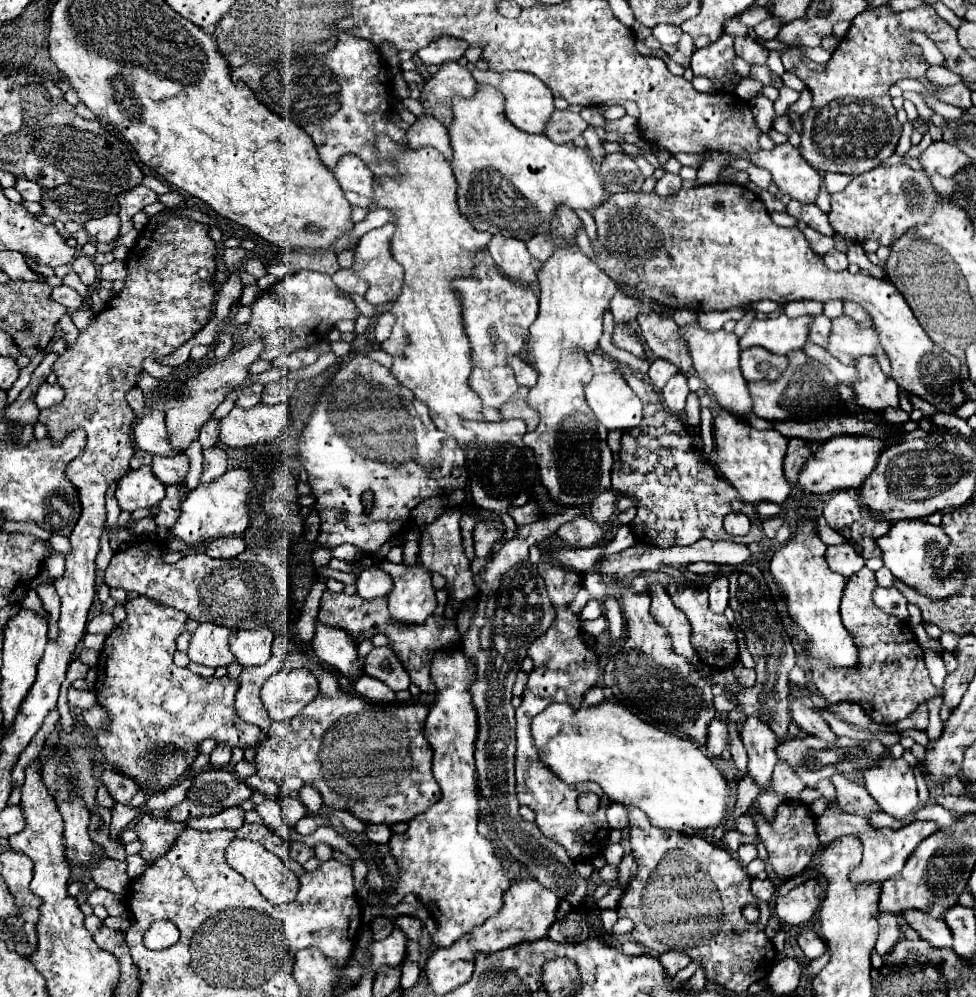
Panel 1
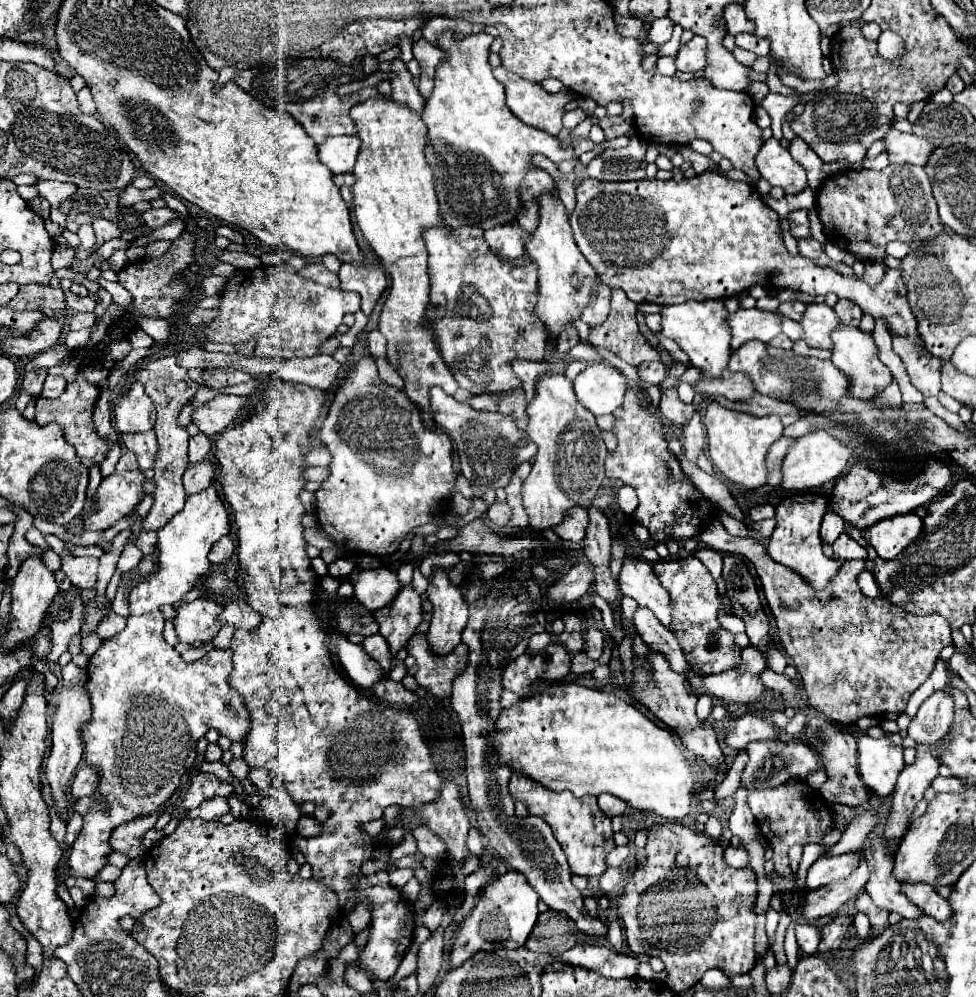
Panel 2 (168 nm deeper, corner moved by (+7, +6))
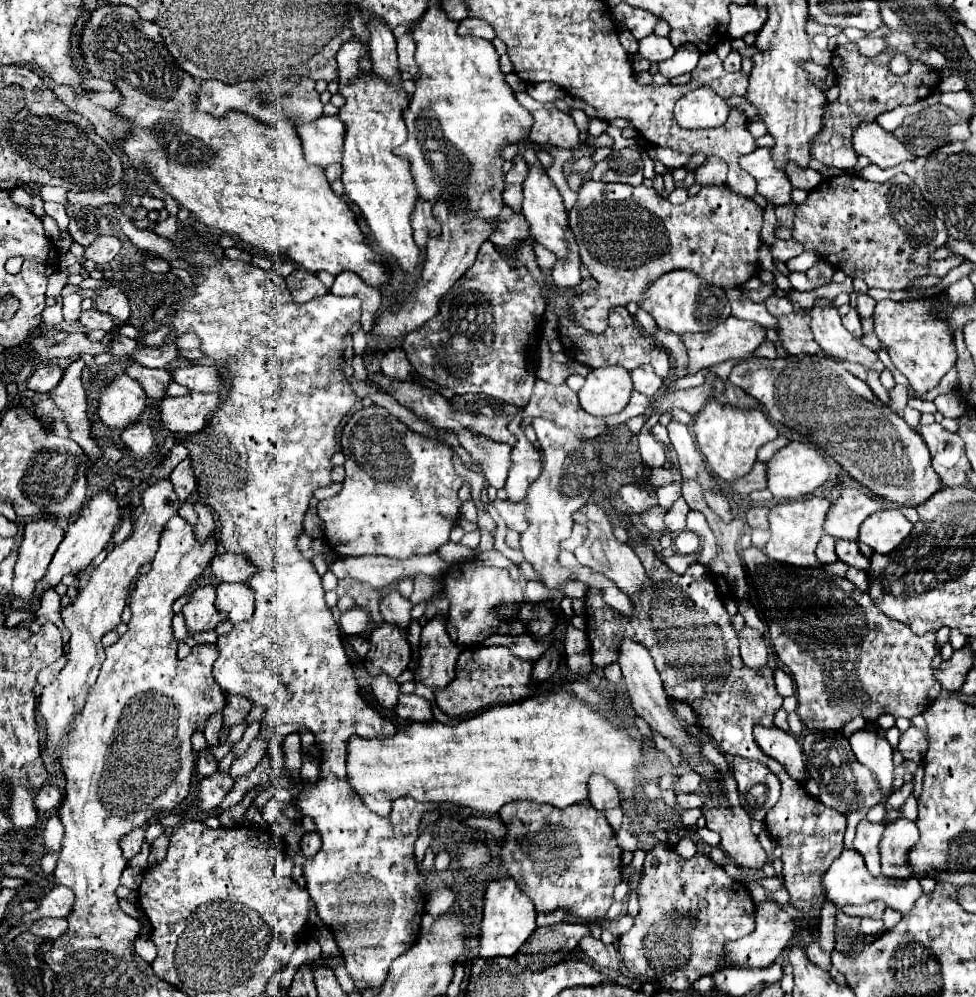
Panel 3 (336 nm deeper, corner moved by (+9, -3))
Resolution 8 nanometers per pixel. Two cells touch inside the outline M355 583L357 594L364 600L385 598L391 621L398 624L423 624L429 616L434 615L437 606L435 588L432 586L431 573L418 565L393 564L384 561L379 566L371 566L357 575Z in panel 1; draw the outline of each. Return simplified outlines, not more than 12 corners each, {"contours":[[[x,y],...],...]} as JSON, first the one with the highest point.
{"contours":[[[418,565],[378,566],[392,576],[391,621],[423,624],[437,606],[431,573]],[[378,566],[357,575],[357,594],[364,600],[385,598],[392,576]]]}

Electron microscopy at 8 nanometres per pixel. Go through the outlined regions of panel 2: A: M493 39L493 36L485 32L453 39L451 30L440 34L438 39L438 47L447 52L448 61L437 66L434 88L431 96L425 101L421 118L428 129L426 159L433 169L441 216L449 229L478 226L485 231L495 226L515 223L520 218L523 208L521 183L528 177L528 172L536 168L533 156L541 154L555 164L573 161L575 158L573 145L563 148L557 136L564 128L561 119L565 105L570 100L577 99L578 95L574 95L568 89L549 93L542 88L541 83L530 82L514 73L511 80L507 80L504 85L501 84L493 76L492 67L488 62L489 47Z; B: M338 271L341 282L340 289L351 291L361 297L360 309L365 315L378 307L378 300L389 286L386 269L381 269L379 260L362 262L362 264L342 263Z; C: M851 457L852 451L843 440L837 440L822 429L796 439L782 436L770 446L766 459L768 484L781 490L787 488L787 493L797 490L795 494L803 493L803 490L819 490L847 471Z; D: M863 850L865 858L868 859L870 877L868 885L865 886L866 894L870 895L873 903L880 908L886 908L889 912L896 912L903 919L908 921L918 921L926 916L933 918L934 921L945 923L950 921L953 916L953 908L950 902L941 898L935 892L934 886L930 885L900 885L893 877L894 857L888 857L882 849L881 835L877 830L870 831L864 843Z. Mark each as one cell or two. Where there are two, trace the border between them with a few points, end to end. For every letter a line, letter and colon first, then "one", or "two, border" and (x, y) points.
A: two, border (504, 85), (505, 104), (508, 109), (526, 124), (543, 129), (556, 137)
B: one
C: two, border (795, 439), (783, 458), (780, 486)
D: two, border (901, 885), (901, 890), (927, 915)

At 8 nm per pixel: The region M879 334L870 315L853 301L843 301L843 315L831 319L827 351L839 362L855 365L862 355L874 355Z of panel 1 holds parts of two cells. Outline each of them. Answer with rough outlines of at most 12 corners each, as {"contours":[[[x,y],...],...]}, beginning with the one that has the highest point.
{"contours":[[[843,301],[843,315],[860,327],[873,326],[870,315],[853,301]],[[846,315],[831,319],[827,351],[855,365],[874,355],[876,328],[860,327]]]}

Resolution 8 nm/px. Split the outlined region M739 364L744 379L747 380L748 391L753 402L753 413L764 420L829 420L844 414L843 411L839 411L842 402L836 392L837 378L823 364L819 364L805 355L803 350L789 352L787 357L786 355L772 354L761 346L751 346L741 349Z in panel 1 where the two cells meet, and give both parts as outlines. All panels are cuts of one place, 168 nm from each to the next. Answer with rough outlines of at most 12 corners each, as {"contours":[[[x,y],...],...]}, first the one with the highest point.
{"contours":[[[761,346],[741,349],[739,364],[747,381],[773,381],[789,358]],[[803,350],[747,381],[764,420],[841,417],[837,378]]]}

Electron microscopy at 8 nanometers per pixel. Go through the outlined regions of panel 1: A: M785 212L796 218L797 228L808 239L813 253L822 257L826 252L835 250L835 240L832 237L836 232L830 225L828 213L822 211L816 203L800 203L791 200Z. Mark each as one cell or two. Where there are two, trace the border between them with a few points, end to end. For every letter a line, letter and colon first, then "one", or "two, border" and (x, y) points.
A: two, border (798, 221), (804, 221), (814, 229), (831, 237)

